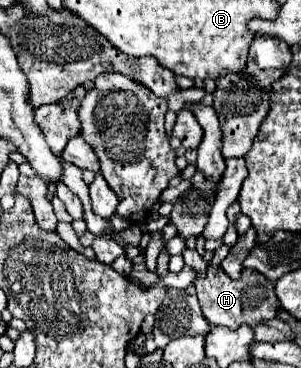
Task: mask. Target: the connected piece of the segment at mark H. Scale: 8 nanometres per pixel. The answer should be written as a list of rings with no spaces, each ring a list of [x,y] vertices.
[[[209,266],[207,278],[197,282],[197,298],[203,310],[203,316],[213,326],[227,326],[231,330],[239,328],[243,322],[255,328],[261,320],[269,320],[279,316],[281,306],[279,298],[275,294],[275,282],[265,280],[261,272],[243,268],[243,274],[239,280],[231,280],[221,266]]]

